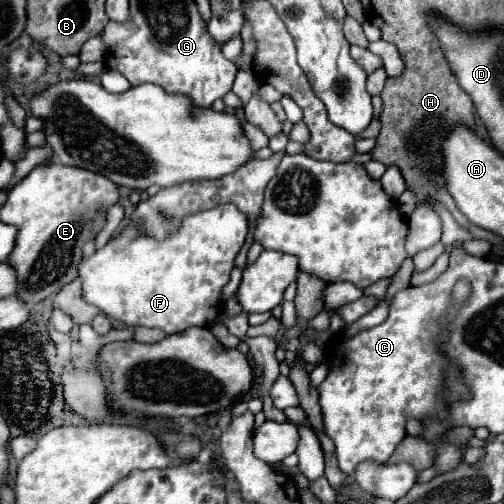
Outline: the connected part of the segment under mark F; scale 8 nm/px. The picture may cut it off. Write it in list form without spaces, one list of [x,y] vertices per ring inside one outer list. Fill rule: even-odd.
[[[222,204],[218,208],[186,216],[186,220],[182,220],[182,224],[160,242],[146,236],[142,228],[130,222],[104,248],[96,250],[94,256],[80,262],[78,278],[82,280],[82,296],[86,302],[98,306],[108,318],[126,326],[162,328],[166,334],[178,334],[190,326],[206,326],[214,308],[222,306],[222,290],[230,282],[234,258],[242,248],[246,234],[248,220],[234,204]]]

